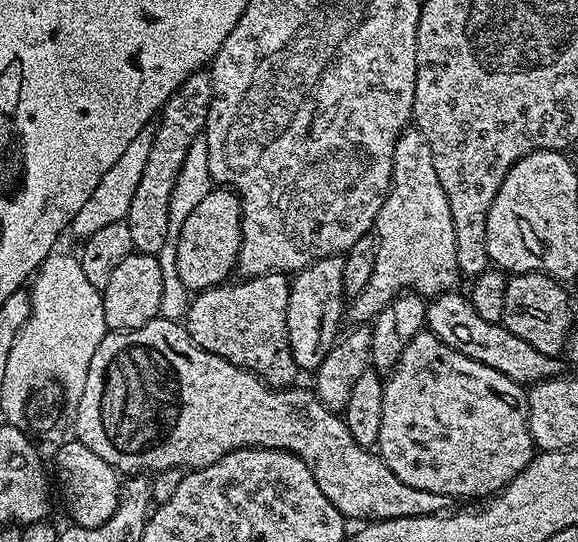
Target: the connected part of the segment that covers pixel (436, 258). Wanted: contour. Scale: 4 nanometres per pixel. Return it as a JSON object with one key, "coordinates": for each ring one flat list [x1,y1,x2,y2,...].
{"coordinates":[[411,126,397,138,397,146,393,150,393,174,391,188,387,192,385,202,375,219,373,229,377,246,377,262,373,262,373,278,369,278,369,286,360,296,354,297,349,304,349,316,355,322,371,322,379,315,389,302,404,292,413,292,424,298,434,298,443,292,452,291,461,280,459,262,457,260,457,238,453,234,453,214,449,214,449,202,445,190,441,190,441,178,437,178,437,170,433,170,433,150,429,150,429,142,425,142,425,134]]}

